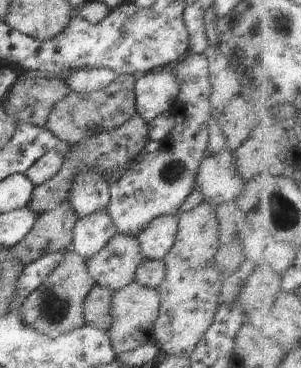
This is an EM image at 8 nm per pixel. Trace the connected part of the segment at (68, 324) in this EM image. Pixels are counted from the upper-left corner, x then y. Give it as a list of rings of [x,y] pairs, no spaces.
[[[73,249],[67,250],[61,263],[22,301],[19,319],[23,321],[23,325],[29,325],[29,327],[36,327],[42,321],[57,323],[64,331],[60,335],[65,335],[71,329],[80,328],[85,324],[82,305],[94,285],[94,279],[89,275],[85,258],[75,253]]]

